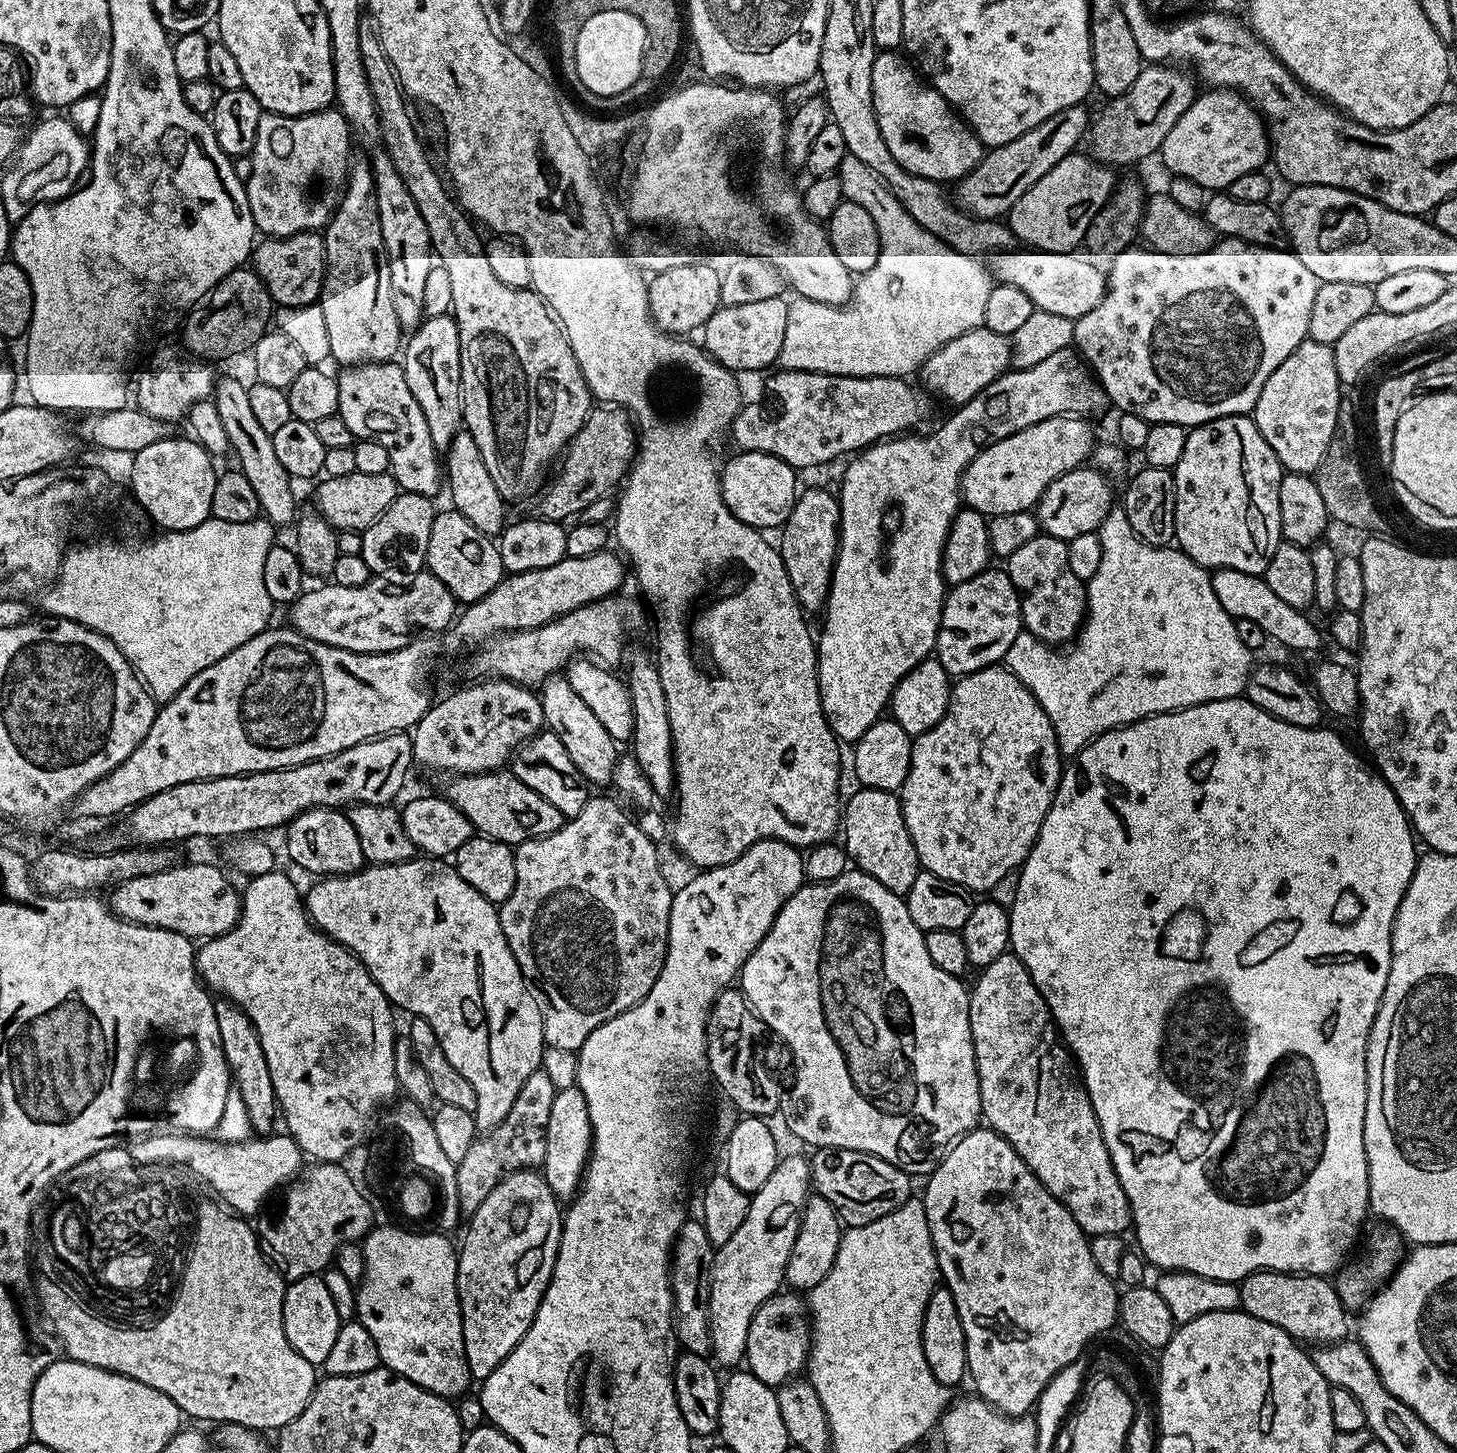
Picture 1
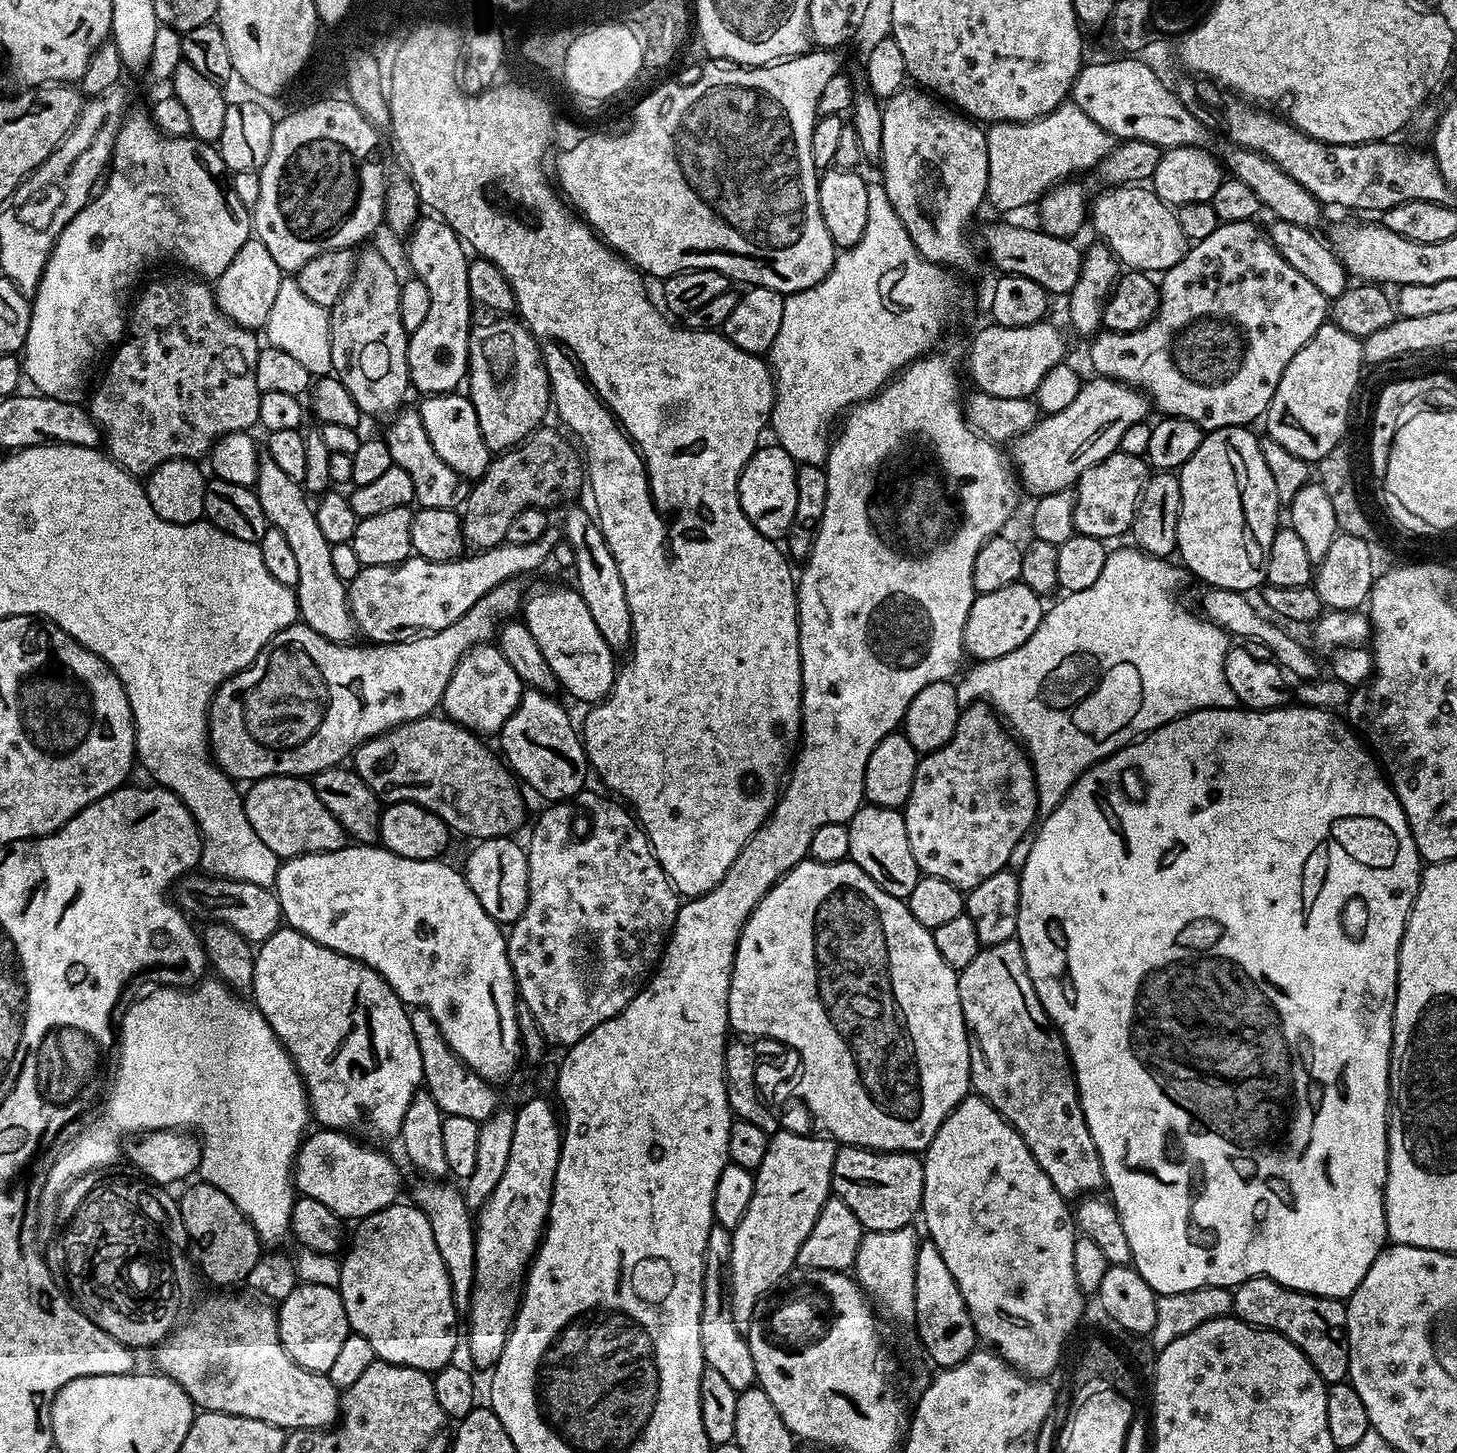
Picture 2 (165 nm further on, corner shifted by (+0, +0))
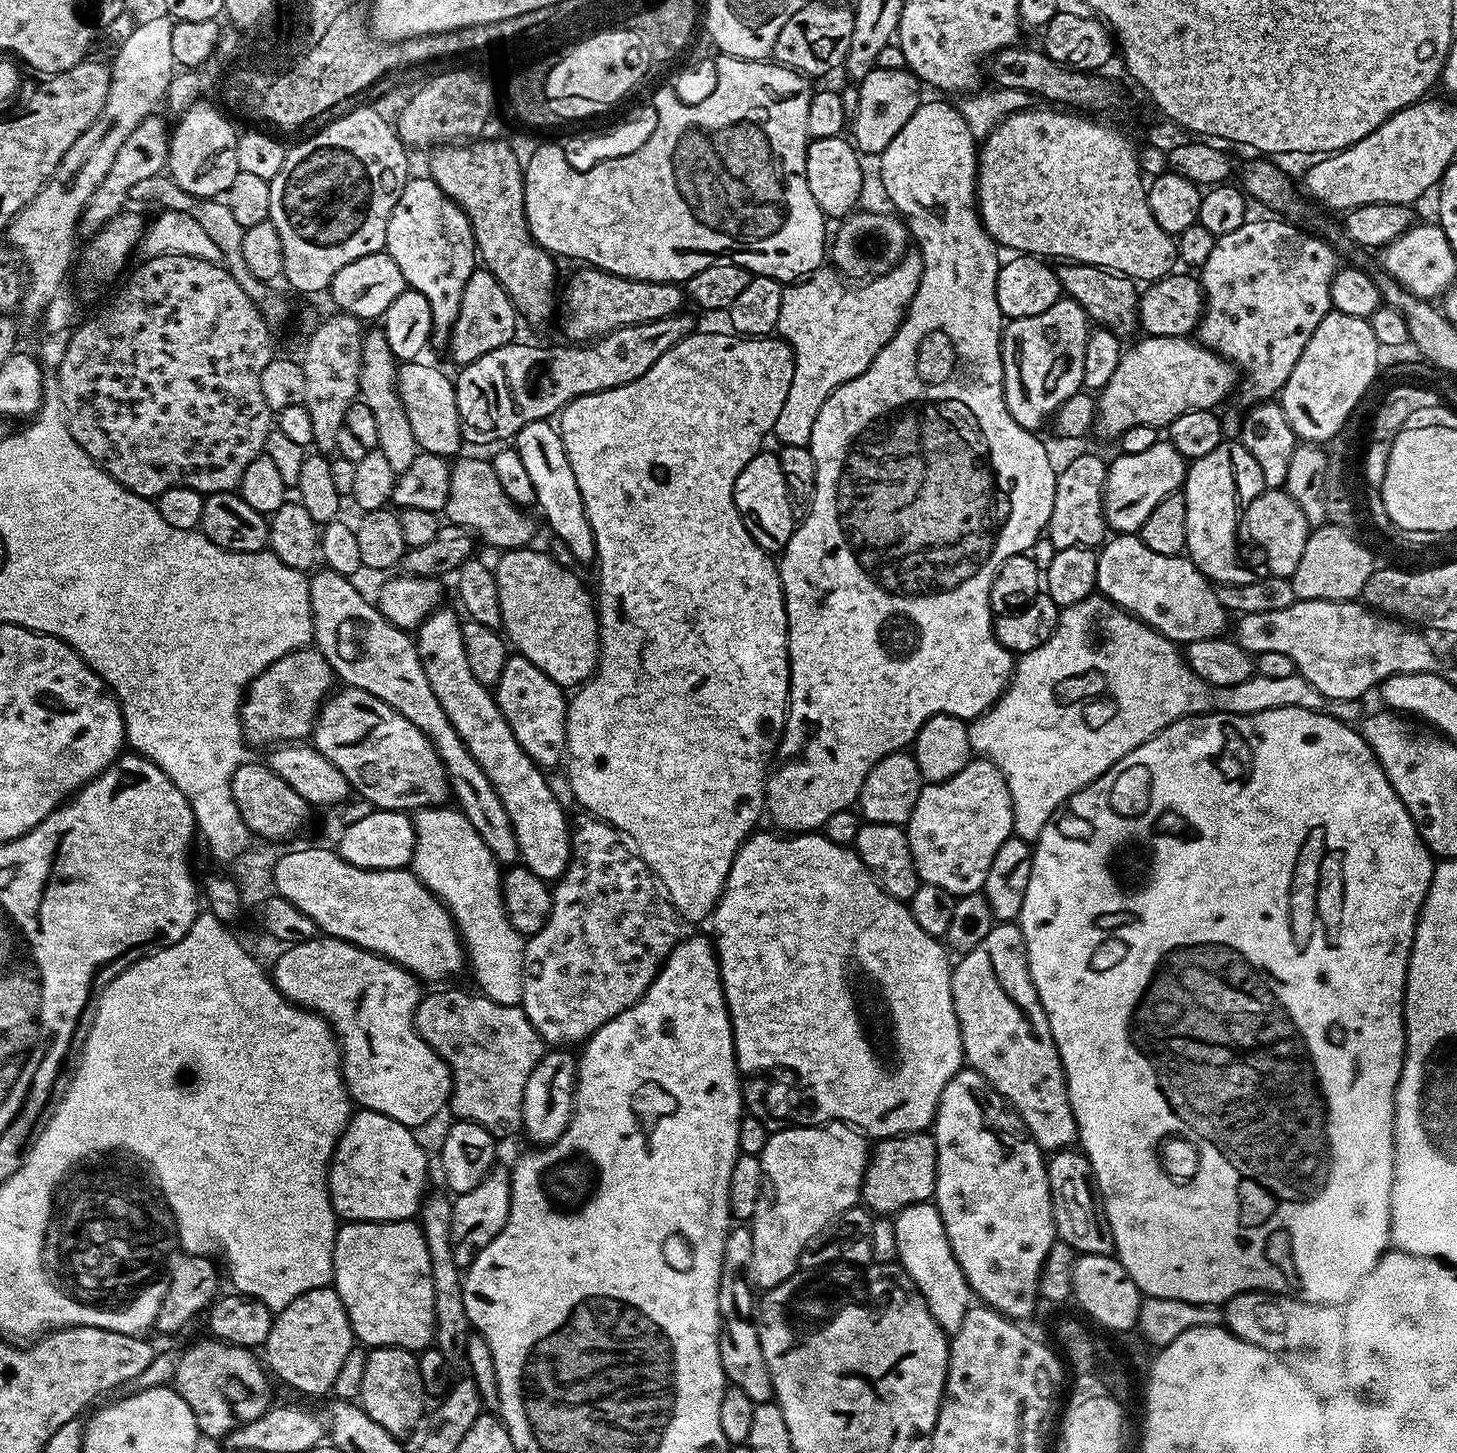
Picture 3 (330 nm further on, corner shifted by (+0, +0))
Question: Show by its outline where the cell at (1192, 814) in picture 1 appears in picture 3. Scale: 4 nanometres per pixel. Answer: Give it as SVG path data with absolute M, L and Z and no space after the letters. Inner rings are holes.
M1273 706L1264 708L1261 712L1248 712L1245 716L1240 712L1224 711L1228 710L1183 716L1174 721L1158 735L1142 742L1142 746L1130 750L1126 758L1110 766L1110 770L1106 770L1106 774L1099 776L1093 784L1075 792L1067 804L1052 815L1050 822L1046 822L1040 836L1034 841L1030 886L1026 886L1026 898L1022 898L1018 923L1028 951L1030 978L1050 1022L1050 1030L1054 1034L1056 1049L1064 1067L1070 1106L1076 1119L1078 1144L1088 1157L1088 1164L1092 1167L1096 1185L1104 1200L1110 1230L1114 1234L1114 1255L1140 1287L1141 1293L1145 1297L1174 1298L1182 1302L1220 1306L1243 1292L1274 1292L1282 1296L1294 1296L1297 1300L1311 1304L1343 1306L1352 1297L1354 1290L1358 1290L1362 1278L1374 1270L1381 1256L1390 1248L1392 1183L1396 1157L1396 1087L1404 1065L1404 991L1416 921L1420 918L1420 907L1424 905L1432 881L1434 856L1424 845L1402 798L1398 798L1394 786L1390 786L1372 747L1351 723L1336 720L1324 710L1313 710L1308 706Z

